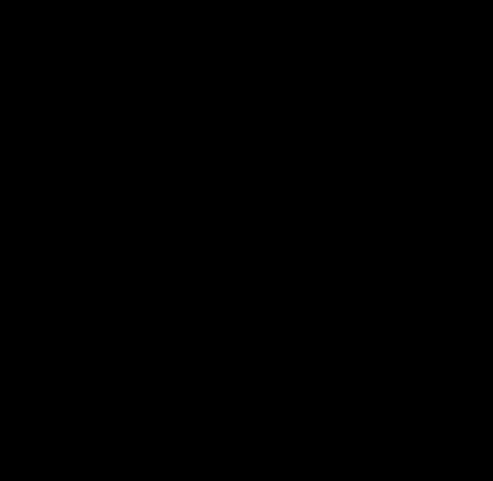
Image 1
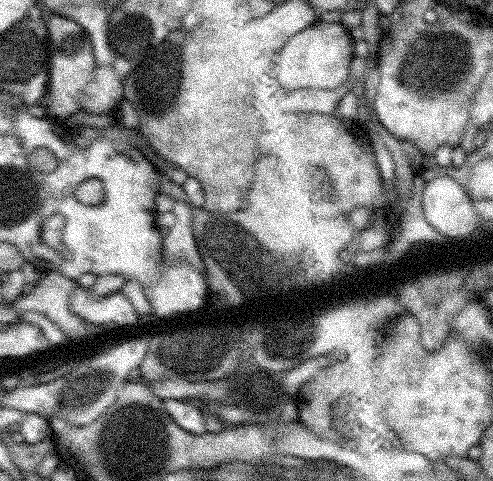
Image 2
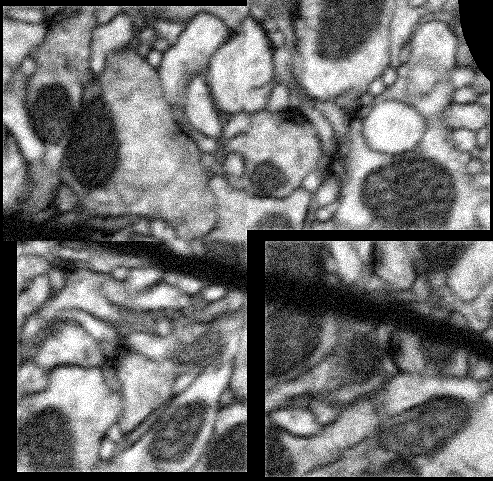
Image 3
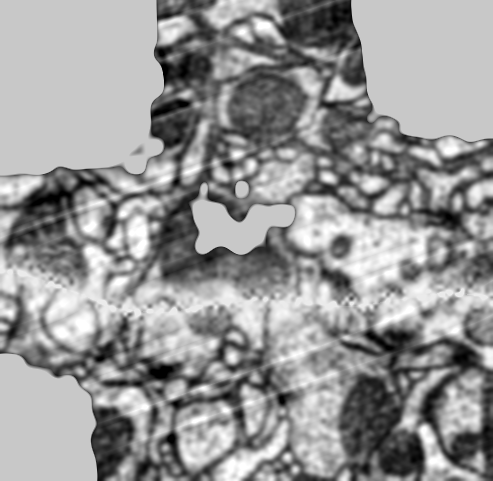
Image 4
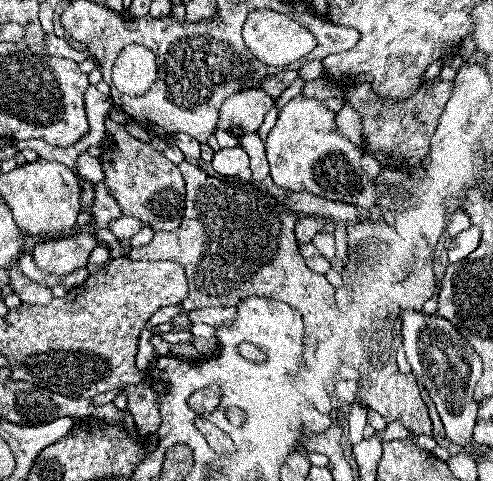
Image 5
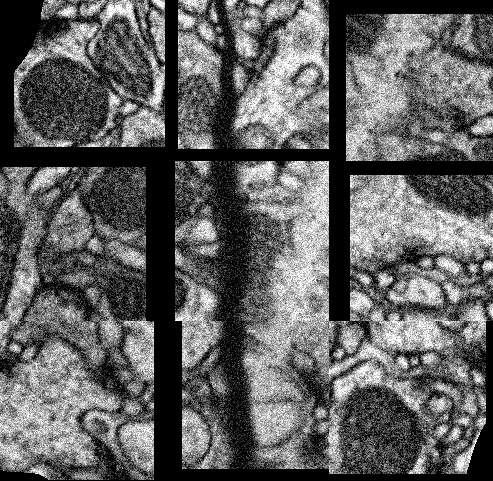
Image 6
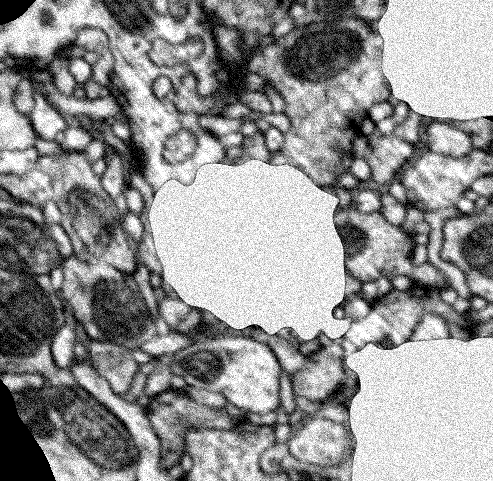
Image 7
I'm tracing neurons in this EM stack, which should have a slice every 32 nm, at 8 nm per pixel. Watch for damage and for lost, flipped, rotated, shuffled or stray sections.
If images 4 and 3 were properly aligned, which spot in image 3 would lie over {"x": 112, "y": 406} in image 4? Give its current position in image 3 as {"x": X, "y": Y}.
{"x": 339, "y": 67}

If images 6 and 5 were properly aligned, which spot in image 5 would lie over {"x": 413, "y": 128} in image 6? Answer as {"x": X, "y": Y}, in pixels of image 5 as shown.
{"x": 121, "y": 397}

